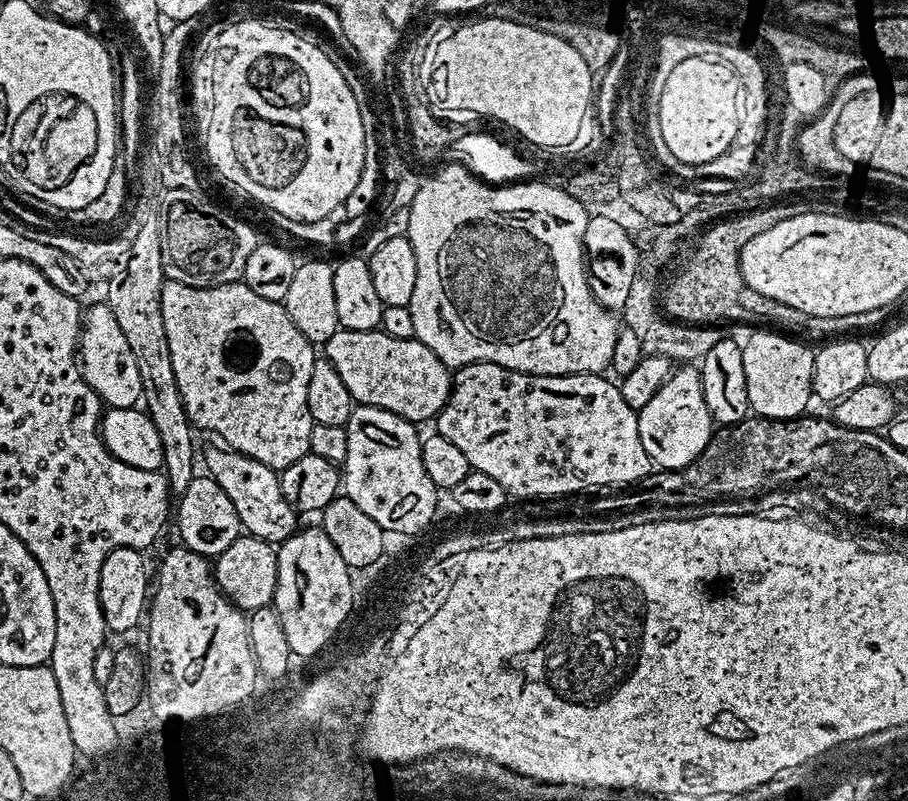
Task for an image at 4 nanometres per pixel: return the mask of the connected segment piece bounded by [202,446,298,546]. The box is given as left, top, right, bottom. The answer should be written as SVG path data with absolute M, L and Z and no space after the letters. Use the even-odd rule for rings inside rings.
M227 446L219 447L208 448L205 452L203 449L202 468L214 482L218 482L218 486L222 486L226 498L234 502L234 510L238 510L241 529L247 535L265 540L267 544L283 544L298 531L298 513L290 506L290 502L286 502L286 498L282 498L277 469L244 456L241 452L233 452Z

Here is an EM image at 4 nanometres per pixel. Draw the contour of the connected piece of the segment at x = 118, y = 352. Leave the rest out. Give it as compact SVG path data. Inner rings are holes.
M108 303L92 304L89 308L87 305L82 316L78 360L82 365L84 381L108 408L134 408L141 403L142 378L138 374L138 362L134 362L134 354Z

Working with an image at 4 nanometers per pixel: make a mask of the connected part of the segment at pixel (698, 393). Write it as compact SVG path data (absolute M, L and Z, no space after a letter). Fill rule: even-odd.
M696 366L677 367L660 387L658 394L654 394L654 398L650 398L646 406L638 409L638 434L642 438L642 446L646 446L646 454L652 459L653 465L660 467L661 464L664 468L672 468L664 470L682 469L699 458L702 450L711 442L713 431L714 421L704 397L700 370Z

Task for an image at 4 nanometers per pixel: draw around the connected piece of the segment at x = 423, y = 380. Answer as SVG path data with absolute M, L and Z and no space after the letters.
M340 328L322 346L323 355L338 370L338 378L346 382L346 390L350 390L353 401L357 405L365 404L386 410L390 414L398 414L403 420L423 425L423 420L435 421L436 415L444 409L448 395L452 393L453 373L448 365L440 361L421 340L415 338L394 338L382 330L363 332L362 330L346 330Z

